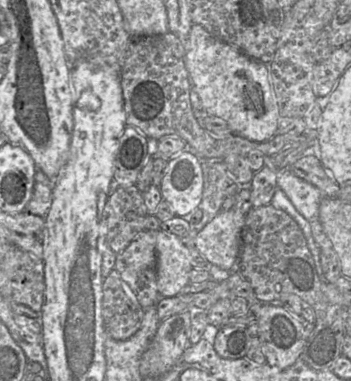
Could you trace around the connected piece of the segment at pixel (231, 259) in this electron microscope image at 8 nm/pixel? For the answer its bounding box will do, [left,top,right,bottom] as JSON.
[194,209,246,272]

